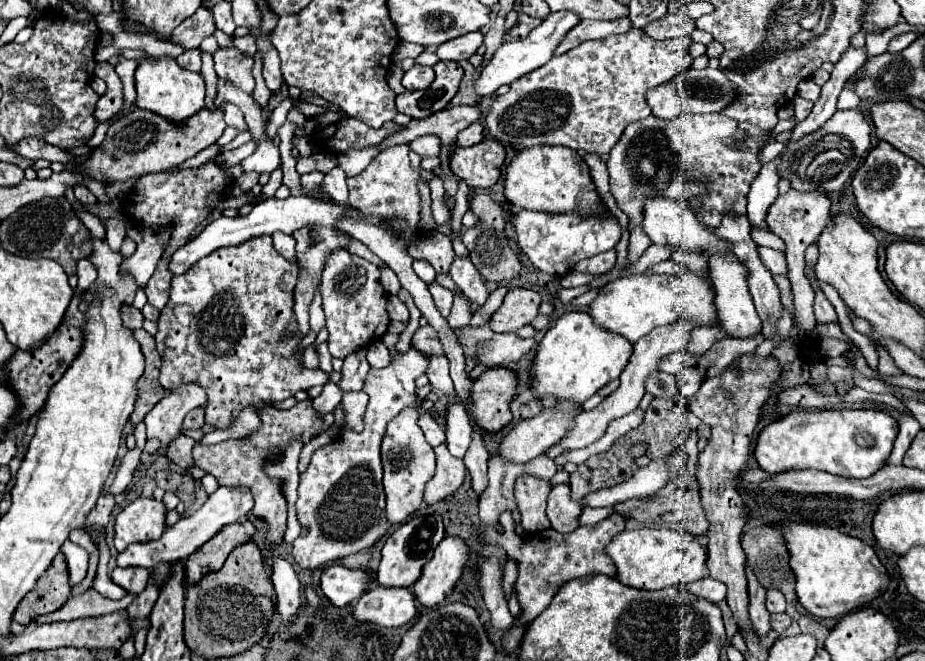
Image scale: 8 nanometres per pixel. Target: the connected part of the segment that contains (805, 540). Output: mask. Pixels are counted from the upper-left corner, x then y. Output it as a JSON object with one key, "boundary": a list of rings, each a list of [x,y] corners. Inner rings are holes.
{"boundary":[[[780,522],[778,530],[782,532],[788,554],[790,554],[790,568],[794,570],[794,576],[796,576],[798,602],[812,616],[816,616],[816,618],[840,618],[842,614],[854,612],[860,606],[868,604],[882,590],[886,590],[886,586],[888,586],[886,568],[880,564],[872,546],[864,544],[862,540],[846,536],[846,534],[842,534],[834,528],[828,528],[828,526],[812,526],[812,524],[800,524],[800,522]]]}

